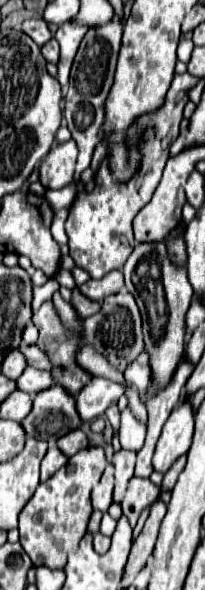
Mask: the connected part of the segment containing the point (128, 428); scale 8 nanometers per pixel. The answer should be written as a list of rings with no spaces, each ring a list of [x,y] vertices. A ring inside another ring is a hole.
[[[126,407],[122,411],[122,421],[120,421],[120,445],[124,449],[140,451],[144,445],[144,437],[146,437],[146,423],[138,421],[134,413]]]

